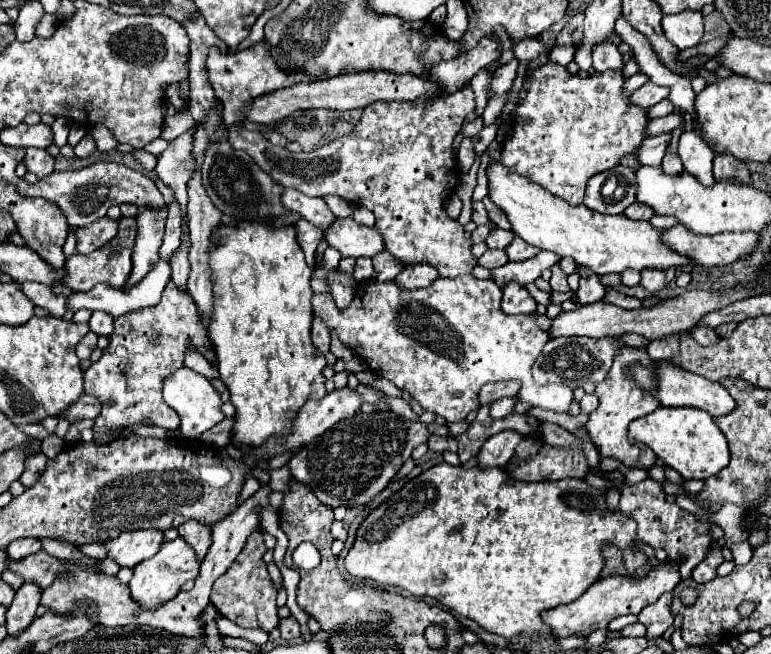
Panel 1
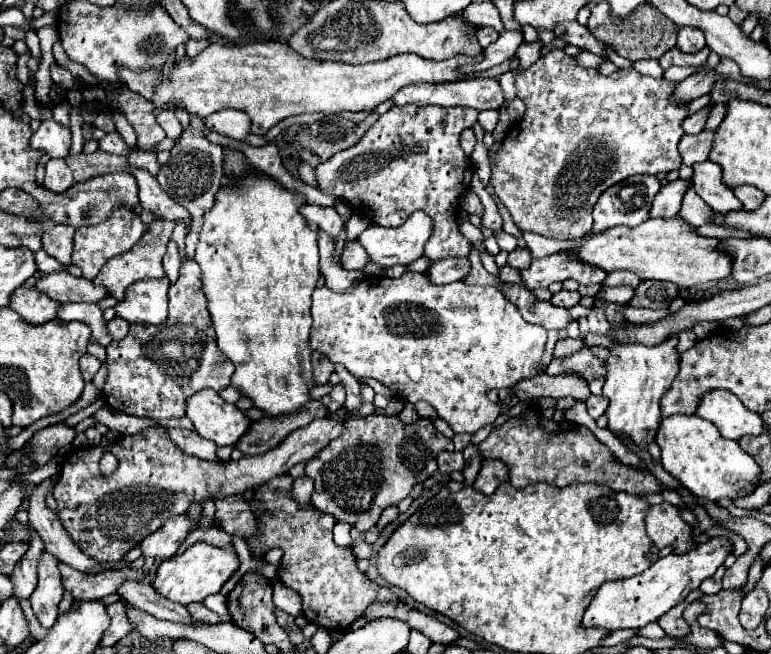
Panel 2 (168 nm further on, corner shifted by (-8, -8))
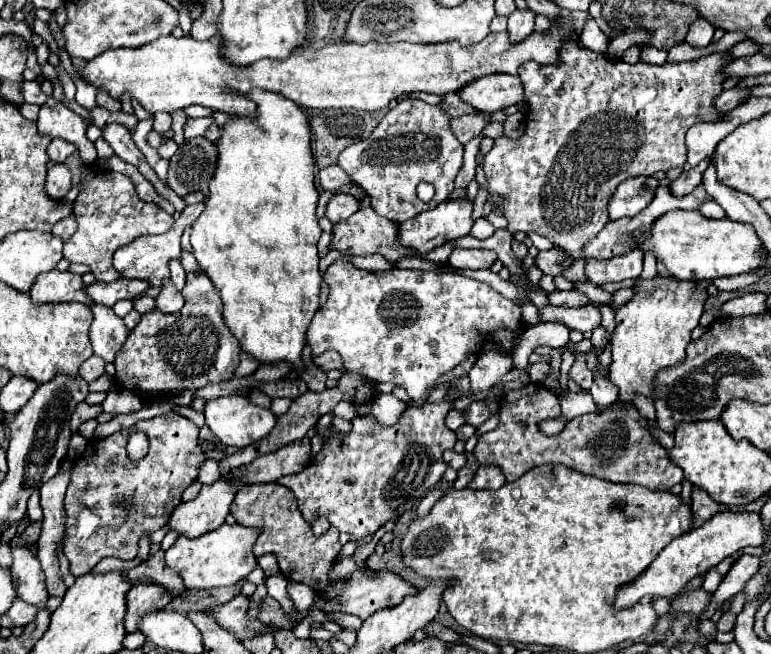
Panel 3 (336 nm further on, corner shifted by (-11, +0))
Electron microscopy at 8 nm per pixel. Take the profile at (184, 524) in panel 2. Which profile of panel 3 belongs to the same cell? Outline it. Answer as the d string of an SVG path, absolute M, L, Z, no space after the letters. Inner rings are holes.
M221 480L203 486L195 500L181 502L169 518L169 528L187 538L199 538L205 532L217 530L229 512L229 506L239 490L235 480Z

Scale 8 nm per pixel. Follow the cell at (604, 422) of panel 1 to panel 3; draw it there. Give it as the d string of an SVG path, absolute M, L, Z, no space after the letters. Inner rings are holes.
M655 276L651 280L637 280L635 282L635 294L633 298L615 312L615 320L617 320L617 328L611 334L611 344L613 344L613 362L609 366L609 380L613 384L617 384L619 388L619 400L623 402L631 402L635 392L653 398L653 380L655 374L661 368L669 368L681 360L685 360L685 348L691 340L691 330L699 324L699 318L703 314L703 306L707 296L707 286L711 282L681 282L675 280L671 276Z

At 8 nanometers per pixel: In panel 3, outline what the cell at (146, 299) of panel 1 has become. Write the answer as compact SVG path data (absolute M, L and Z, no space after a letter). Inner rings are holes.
M171 282L163 284L163 290L157 296L157 310L165 314L173 314L173 312L179 312L183 304L185 304L185 298L181 296L181 292Z

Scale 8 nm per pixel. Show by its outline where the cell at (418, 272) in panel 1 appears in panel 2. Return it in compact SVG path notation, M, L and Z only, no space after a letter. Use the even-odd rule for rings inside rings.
M438 260L428 268L426 278L436 286L444 286L456 280L464 280L468 272L470 272L468 260L442 260L442 262Z

